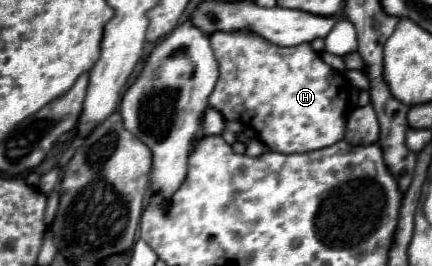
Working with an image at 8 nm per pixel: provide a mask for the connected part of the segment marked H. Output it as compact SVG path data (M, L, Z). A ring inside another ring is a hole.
M246 29L214 31L210 33L210 43L220 65L220 77L210 95L210 107L220 111L226 121L238 121L256 131L258 139L276 153L308 153L344 139L350 85L338 71L322 61L320 53L316 53L310 43L280 47Z

